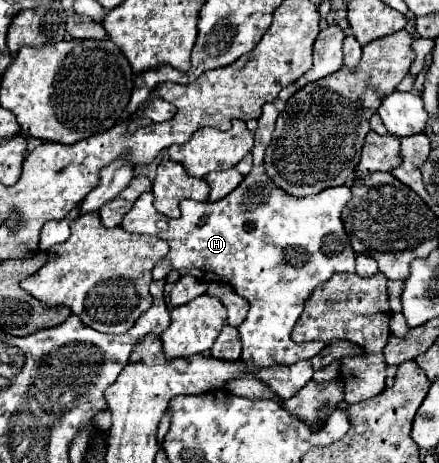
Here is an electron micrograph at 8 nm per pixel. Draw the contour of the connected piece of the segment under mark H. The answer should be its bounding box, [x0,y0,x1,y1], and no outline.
[121,26,357,368]

